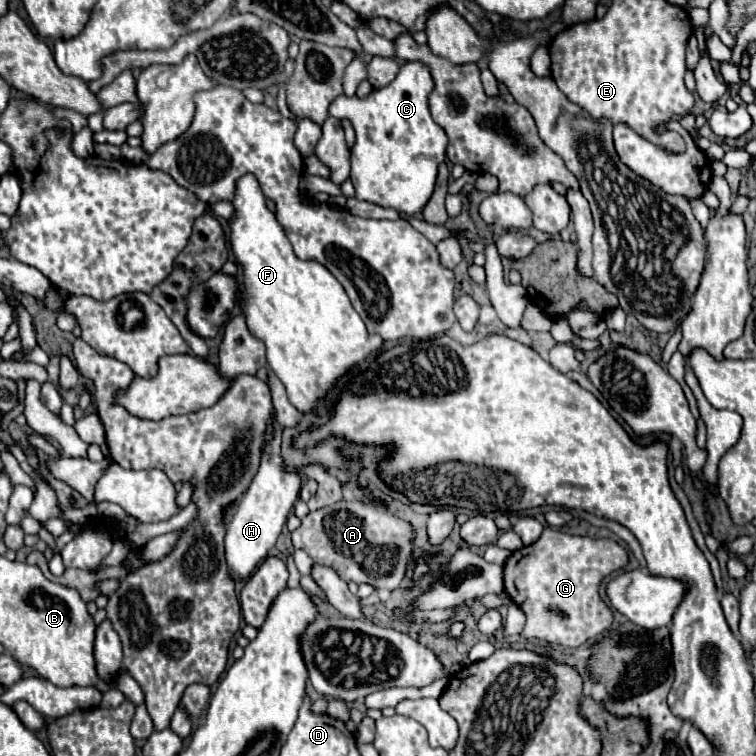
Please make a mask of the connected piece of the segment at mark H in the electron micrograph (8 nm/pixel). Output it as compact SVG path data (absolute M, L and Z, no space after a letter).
M274 419L272 423L272 437L264 447L262 453L262 463L260 469L250 485L250 489L244 493L240 499L232 521L228 525L226 533L226 561L230 565L230 575L238 579L246 579L270 553L274 547L286 517L294 503L298 501L302 477L296 471L286 471L284 469L284 459L282 459L282 431L284 427Z

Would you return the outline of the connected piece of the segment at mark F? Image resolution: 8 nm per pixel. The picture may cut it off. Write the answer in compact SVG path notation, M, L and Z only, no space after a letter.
M248 173L238 181L234 209L236 209L236 217L230 221L232 223L230 243L236 255L236 261L242 263L244 267L246 287L244 287L242 311L244 311L246 323L250 331L260 341L264 341L268 365L274 369L278 379L284 383L290 403L300 413L314 413L316 405L328 397L330 389L338 383L338 379L344 377L360 361L364 361L370 353L380 349L384 341L382 337L370 335L366 331L364 321L354 311L344 287L336 281L336 277L324 265L316 261L300 261L294 255L292 243L288 241L284 229L276 221L274 213L268 211L266 207L264 195L254 175Z

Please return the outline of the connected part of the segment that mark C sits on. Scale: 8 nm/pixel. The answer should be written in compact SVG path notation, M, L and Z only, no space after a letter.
M406 63L402 65L400 73L396 79L382 87L380 91L372 91L368 97L336 97L330 103L328 113L332 117L344 117L352 123L356 131L356 145L352 147L352 183L356 187L356 199L380 205L380 207L392 207L404 217L412 217L424 209L428 203L434 183L436 183L436 173L438 165L446 159L446 145L448 145L448 135L446 131L432 119L430 107L428 107L428 95L434 89L434 79L428 69L428 65L422 63Z

